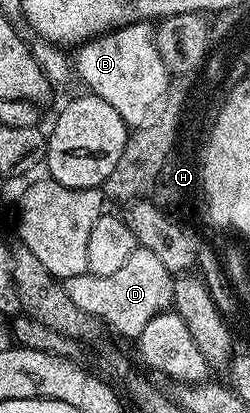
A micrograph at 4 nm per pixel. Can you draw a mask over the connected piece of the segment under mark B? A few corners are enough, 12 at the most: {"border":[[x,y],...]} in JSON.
{"border":[[154,31],[81,42],[78,74],[133,130],[155,124],[169,73]]}

